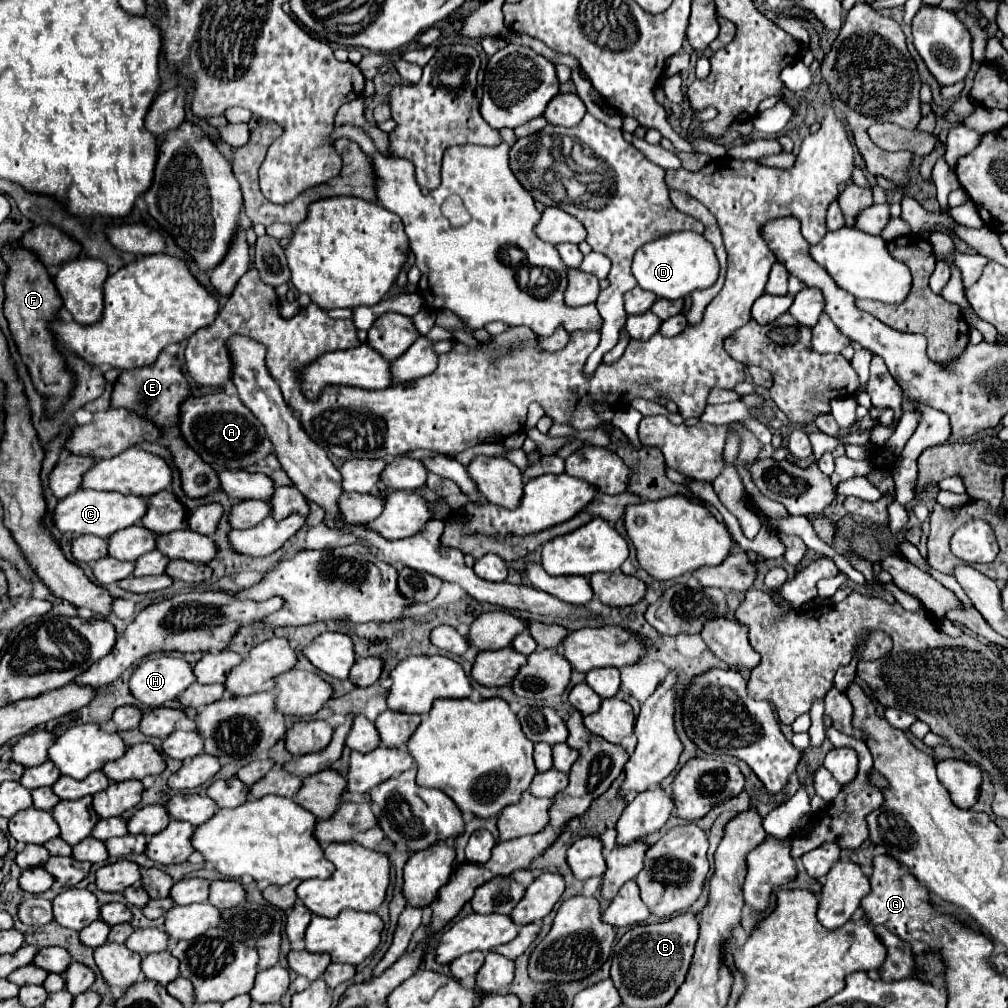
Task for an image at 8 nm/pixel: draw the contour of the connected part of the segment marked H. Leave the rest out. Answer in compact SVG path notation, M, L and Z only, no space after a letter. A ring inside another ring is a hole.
M156 657L142 661L130 681L130 693L148 707L160 707L166 701L176 699L188 685L192 685L192 665L180 657Z

